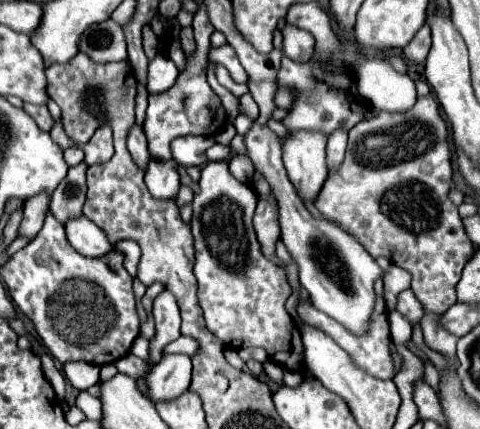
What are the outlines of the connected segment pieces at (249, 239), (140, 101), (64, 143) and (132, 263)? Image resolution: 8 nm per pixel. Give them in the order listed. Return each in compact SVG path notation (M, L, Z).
M210 161L202 169L202 177L198 181L198 193L192 201L192 235L194 235L194 275L198 279L198 301L204 311L206 327L224 343L234 345L232 349L244 349L244 347L264 347L270 357L280 353L280 365L286 369L300 371L304 367L302 359L302 339L300 331L294 325L292 317L286 313L284 303L290 297L292 289L286 281L286 269L282 265L274 265L260 253L260 243L256 241L256 233L252 227L252 215L258 203L256 193L236 181L230 171L228 163L224 161Z
M137 85L137 94L136 94L136 107L135 107L135 116L136 123L139 125L143 125L145 116L146 116L146 108L148 105L148 91L144 85Z
M60 119L60 121L54 121L54 127L52 127L50 135L52 135L52 139L54 139L62 149L66 149L66 147L72 147L72 145L74 145L74 141L72 141L72 139L66 135L66 131L64 131L62 119Z
M126 239L126 241L118 241L114 247L124 253L124 267L130 271L132 277L136 277L136 265L138 265L138 259L140 259L138 243Z

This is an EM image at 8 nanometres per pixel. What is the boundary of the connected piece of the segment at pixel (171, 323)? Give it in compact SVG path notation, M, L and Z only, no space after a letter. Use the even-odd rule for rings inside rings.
M164 289L156 299L154 299L154 307L152 307L152 315L156 321L156 335L150 339L150 359L146 361L146 373L140 375L136 379L140 391L144 395L148 395L148 383L146 377L150 373L150 369L162 359L162 351L168 343L178 339L178 327L180 327L180 311L178 311L178 303L176 297L172 297L172 293L168 293L168 289Z

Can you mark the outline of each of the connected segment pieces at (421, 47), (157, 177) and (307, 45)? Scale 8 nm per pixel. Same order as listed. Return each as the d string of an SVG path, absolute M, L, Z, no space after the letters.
M424 21L422 29L404 47L404 57L414 61L414 63L424 63L424 57L428 55L428 49L430 49L430 25L428 25L428 21Z
M150 157L146 165L146 185L156 199L170 199L178 193L180 173L176 167L178 163L174 159L160 161L156 157Z
M286 23L282 29L282 37L284 37L282 49L284 49L286 57L290 57L294 61L308 61L308 55L312 53L314 43L316 43L308 31Z

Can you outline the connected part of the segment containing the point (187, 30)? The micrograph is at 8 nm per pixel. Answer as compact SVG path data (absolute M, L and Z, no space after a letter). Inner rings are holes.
M191 26L182 28L179 37L183 52L185 54L192 53L192 51L196 48L193 28Z

